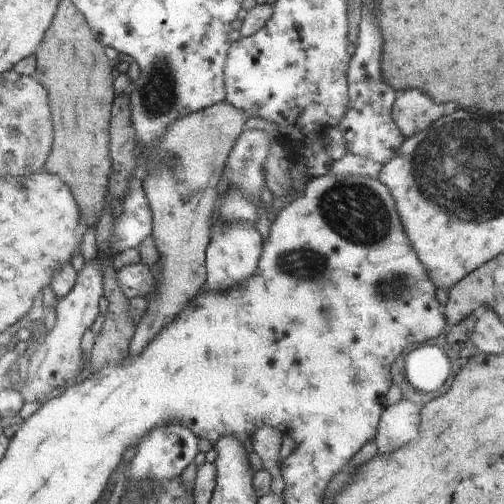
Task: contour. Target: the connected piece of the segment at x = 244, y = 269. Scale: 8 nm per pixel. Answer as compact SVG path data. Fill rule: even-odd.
M242 222L216 224L216 234L213 234L207 257L207 287L218 292L228 292L232 288L242 286L257 272L263 249L264 239L254 224L242 224Z

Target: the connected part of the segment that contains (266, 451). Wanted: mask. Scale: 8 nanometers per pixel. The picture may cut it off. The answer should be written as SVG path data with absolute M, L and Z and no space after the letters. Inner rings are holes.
M259 425L257 432L249 440L249 447L260 456L262 466L274 478L272 493L281 497L284 494L284 480L280 472L281 459L279 456L283 435L278 428Z

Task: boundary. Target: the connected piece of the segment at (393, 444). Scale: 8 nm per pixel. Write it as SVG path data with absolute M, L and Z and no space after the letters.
M400 399L396 404L386 405L386 410L381 414L380 428L375 437L377 446L382 454L388 454L392 450L398 450L409 442L416 441L418 436L418 424L420 424L420 404L407 399Z

